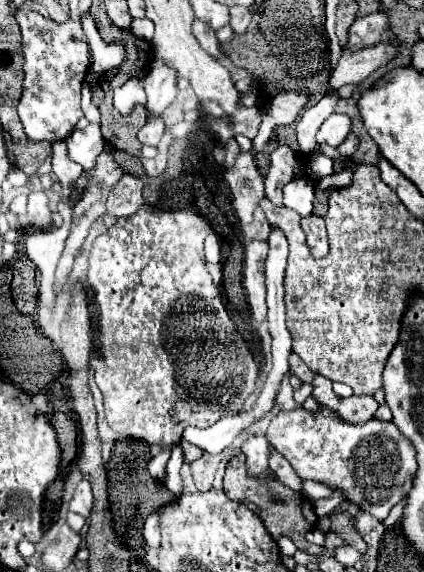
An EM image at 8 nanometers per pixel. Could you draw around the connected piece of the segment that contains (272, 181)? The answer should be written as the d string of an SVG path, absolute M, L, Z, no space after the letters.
M277 146L271 154L271 166L265 176L265 194L273 204L281 206L281 188L293 178L295 154L289 146Z

